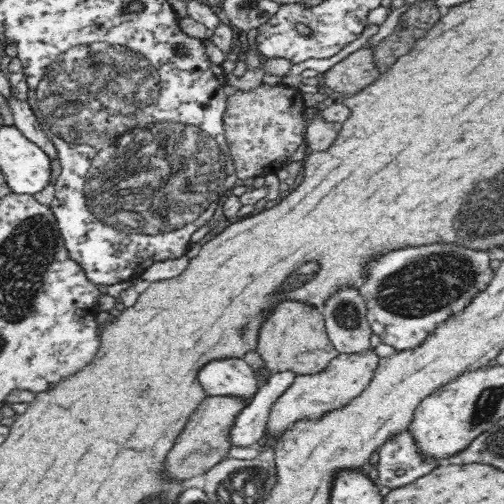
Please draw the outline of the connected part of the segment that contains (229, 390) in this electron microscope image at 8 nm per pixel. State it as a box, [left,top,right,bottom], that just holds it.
[198,358,261,406]

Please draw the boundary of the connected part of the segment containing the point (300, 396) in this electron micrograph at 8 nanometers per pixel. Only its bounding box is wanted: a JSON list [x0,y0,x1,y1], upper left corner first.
[266,347,380,440]

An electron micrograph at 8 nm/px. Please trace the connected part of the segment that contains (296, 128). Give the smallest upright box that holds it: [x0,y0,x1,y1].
[223,83,307,180]

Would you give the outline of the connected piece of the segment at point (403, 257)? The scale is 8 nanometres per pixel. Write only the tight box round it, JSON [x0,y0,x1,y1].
[357,244,495,351]

